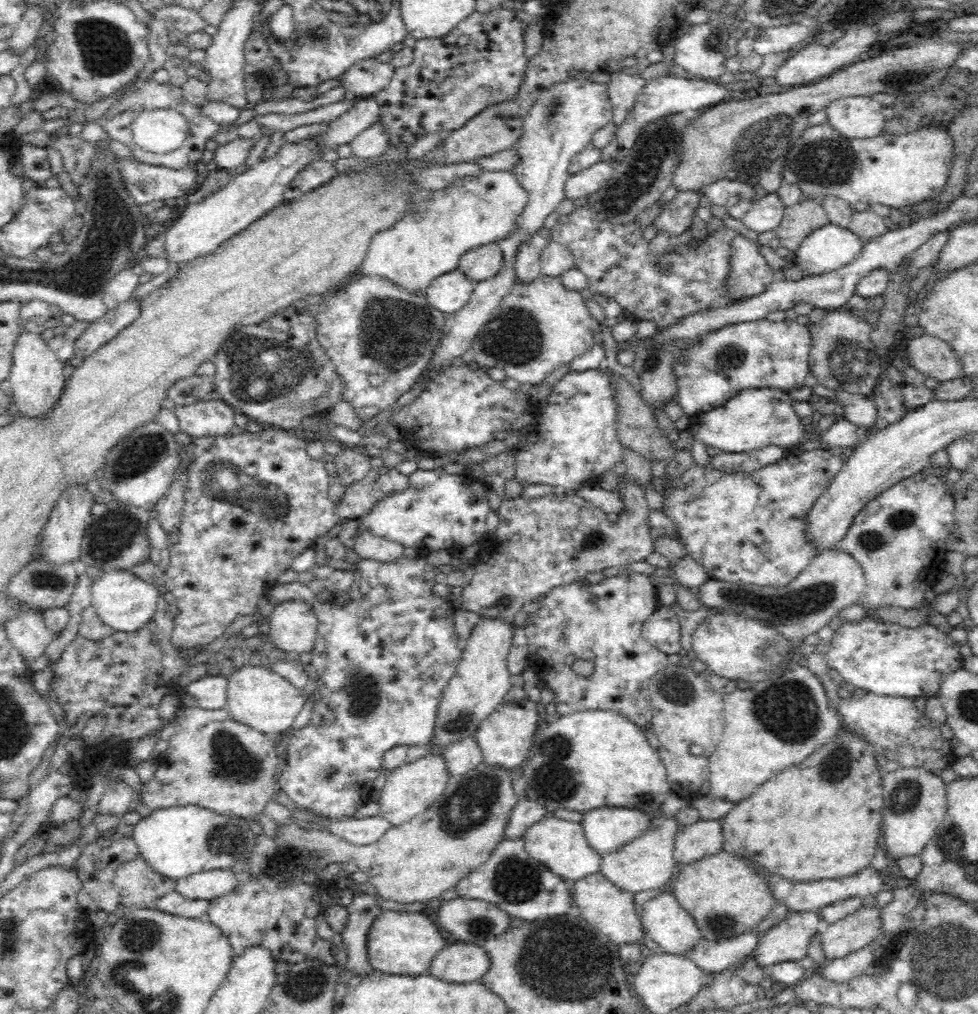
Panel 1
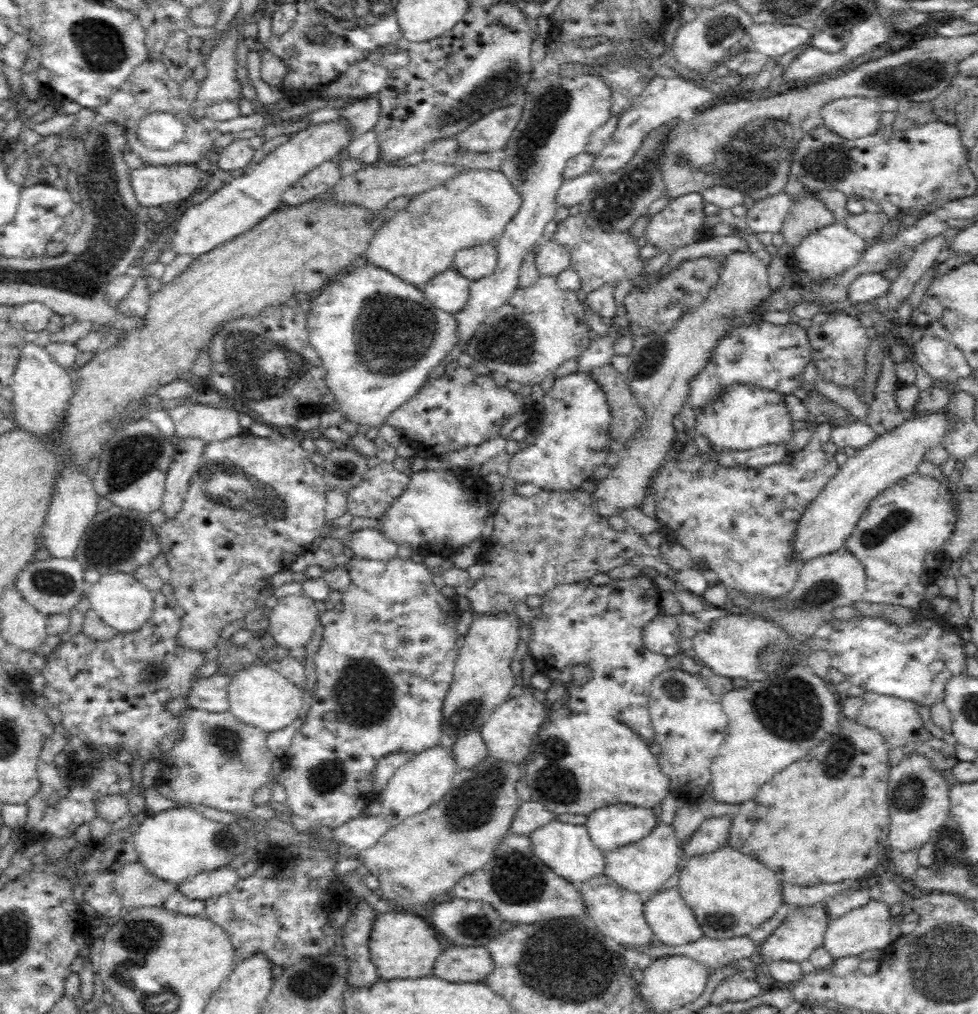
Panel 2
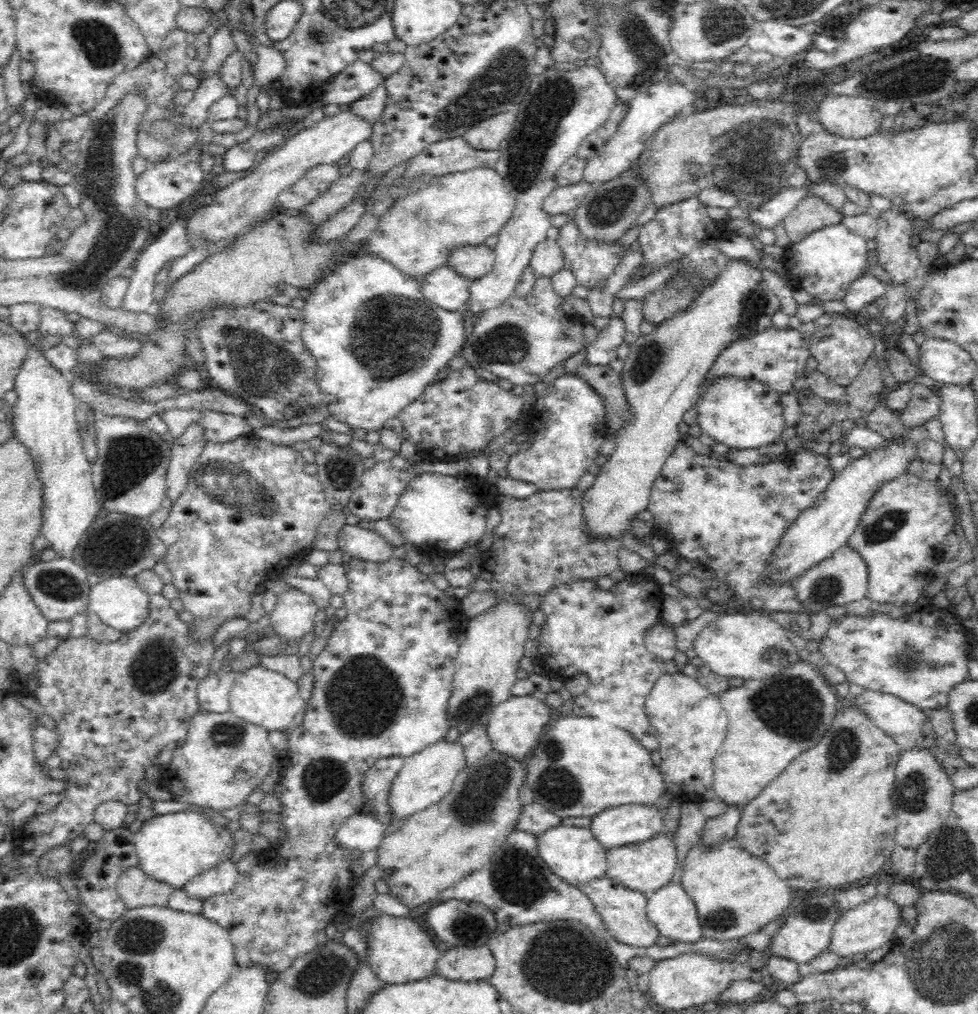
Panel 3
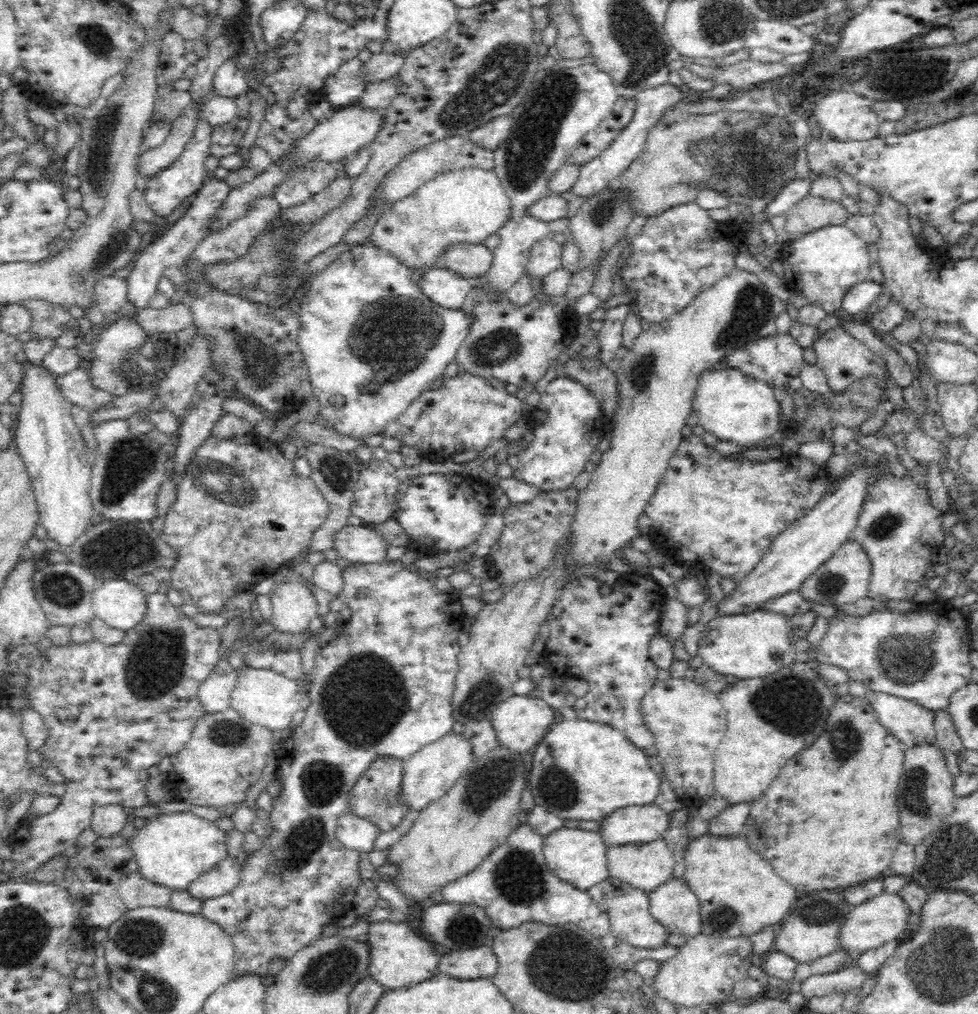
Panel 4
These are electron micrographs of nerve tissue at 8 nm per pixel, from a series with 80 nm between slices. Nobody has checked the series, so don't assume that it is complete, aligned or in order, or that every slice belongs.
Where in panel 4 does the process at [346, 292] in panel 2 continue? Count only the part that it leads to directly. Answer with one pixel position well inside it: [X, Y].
[367, 332]

